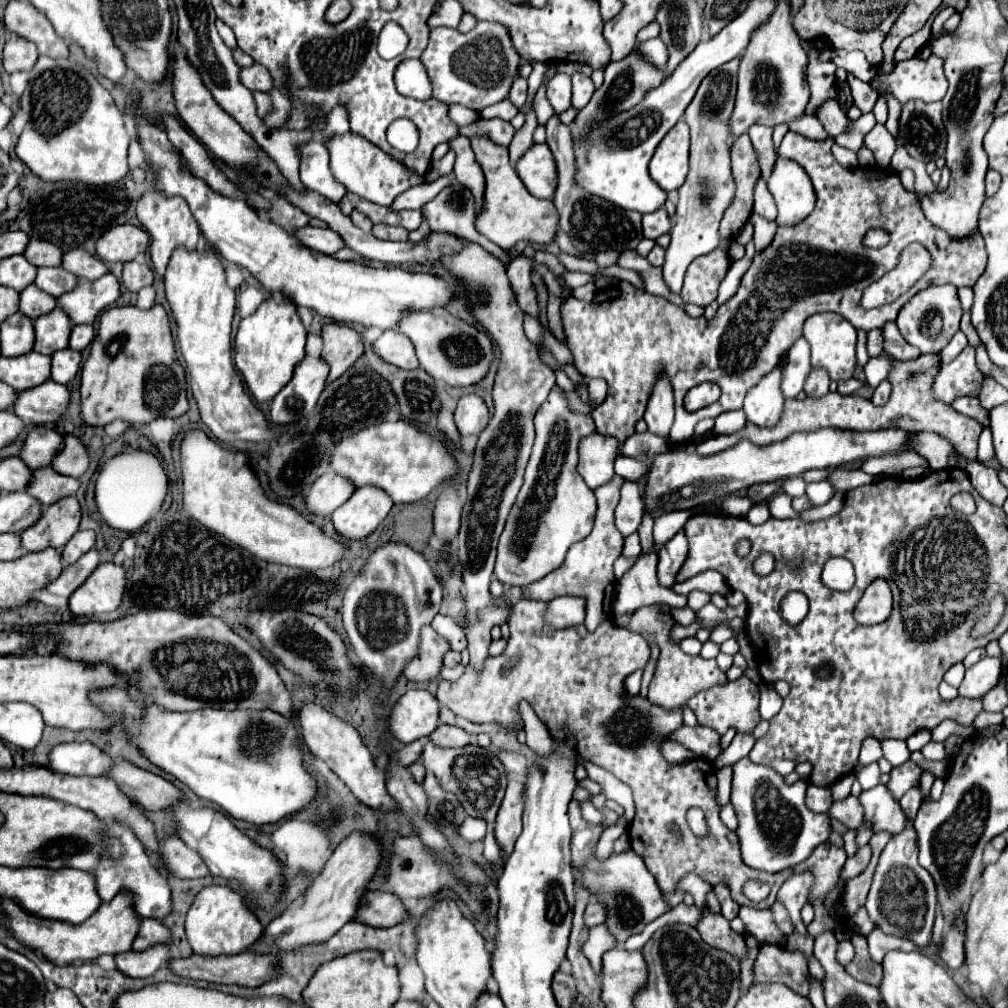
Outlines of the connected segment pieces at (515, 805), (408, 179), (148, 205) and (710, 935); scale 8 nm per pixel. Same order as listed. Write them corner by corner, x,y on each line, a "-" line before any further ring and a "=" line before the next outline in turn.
510,779
508,787
506,787
506,795
504,801
500,805
496,823
494,823
494,835
498,845
510,855
514,849
514,843
518,839
518,835
522,833
522,793
526,791
524,781
516,781
=
350,131
344,135
334,133
326,141
326,149
330,151
330,165
332,165
334,177
348,191
376,205
390,207
400,193
424,183
424,177
420,173
414,173
414,169
406,169
400,161
394,161
394,157
390,157
388,153
382,153
382,149
378,149
374,143
366,141
358,133
350,133
=
150,187
150,189
144,191
144,195
140,197
140,201
136,205
136,217
152,239
150,257
152,257
156,273
162,275
166,271
166,265
170,261
170,255
172,255
174,247
178,247
178,245
184,245
186,249
196,247
200,229
198,229
198,223
194,219
194,215
190,213
190,207
186,205
186,201
182,197
166,197
162,193
162,189
=
708,905
700,913
700,921
698,921
696,929
708,945
712,945
716,949
724,949
740,959
746,955
744,935
732,931
730,923
720,913
712,913

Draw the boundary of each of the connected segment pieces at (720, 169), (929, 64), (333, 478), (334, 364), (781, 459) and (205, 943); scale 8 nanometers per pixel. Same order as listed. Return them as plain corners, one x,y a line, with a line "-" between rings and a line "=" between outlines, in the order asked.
736,57
734,61
728,61
726,65
714,69
714,73
710,73
710,77
706,77
706,81
702,81
702,85
698,87
698,97
694,97
694,101
690,103
690,109
686,109
684,119
690,127
690,135
692,135
692,145
690,145
690,171
686,177
686,183
678,189
680,193
680,201
678,201
678,209
676,209
676,223
674,229
670,231
670,247
666,249
666,261
662,265
664,271
664,281
670,287
670,291
680,293
682,289
682,281
684,281
684,273
688,269
688,265
700,257
706,255
710,251
714,251
720,243
718,237
718,225
722,219
722,213
730,207
730,201
734,201
734,175
732,175
732,165
730,165
730,115
734,109
734,97
736,97
736,75
738,75
738,63
740,59
=
936,55
928,59
912,57
898,63
890,73
878,71
869,83
878,93
883,90
893,94
902,105
910,99
940,101
948,89
942,59
=
324,473
314,481
310,491
304,497
306,509
314,515
332,515
342,503
350,499
354,485
336,473
=
336,323
324,325
322,341
324,341
322,357
330,365
328,383
346,373
364,353
364,343
360,333
346,325
336,325
=
818,429
814,433
794,433
786,441
772,443
768,447
756,447
750,441
740,441
736,447
726,449
712,457
700,457
698,453
670,451
658,455
642,483
644,513
650,517
660,517
662,513
692,509
702,503
714,503
724,499
724,495
744,491
754,483
780,481
796,477
808,469
828,469
842,463
850,463
864,457
884,457
890,453
900,453
906,447
906,433
902,429
880,429
848,433
840,429
=
208,885
196,895
192,907
188,909
186,935
192,951
198,955
236,955
258,941
262,925
238,891
228,885

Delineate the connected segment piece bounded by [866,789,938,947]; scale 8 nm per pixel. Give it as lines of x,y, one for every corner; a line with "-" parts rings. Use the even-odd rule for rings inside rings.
910,789
902,799
908,799
908,805
902,803
902,811
906,813
908,825
902,833
894,835
888,845
884,847
874,881
866,899
866,909
870,913
870,919
874,921
876,927
880,927
884,933
904,937
914,941
918,947
928,945
932,925
934,925
934,915
936,915
936,885
934,879
926,869
920,867
918,863
918,843
916,843
916,833
914,833
914,817
922,805
922,797
918,789

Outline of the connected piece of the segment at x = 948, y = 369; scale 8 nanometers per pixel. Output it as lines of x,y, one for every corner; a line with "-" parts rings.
966,347
952,363
940,367
938,377
934,379
934,395
944,403
952,403
962,395
976,397
982,381
984,375
976,367
974,347

